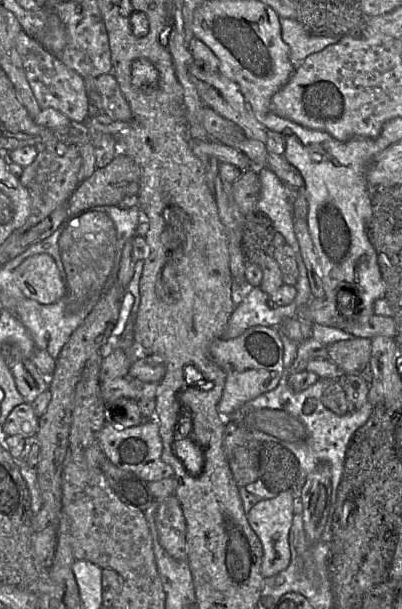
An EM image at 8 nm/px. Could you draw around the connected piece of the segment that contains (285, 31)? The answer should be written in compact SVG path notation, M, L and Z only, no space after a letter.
M280 16L279 22L282 40L290 48L290 59L295 68L300 66L309 55L337 43L342 37L312 35L296 19Z

